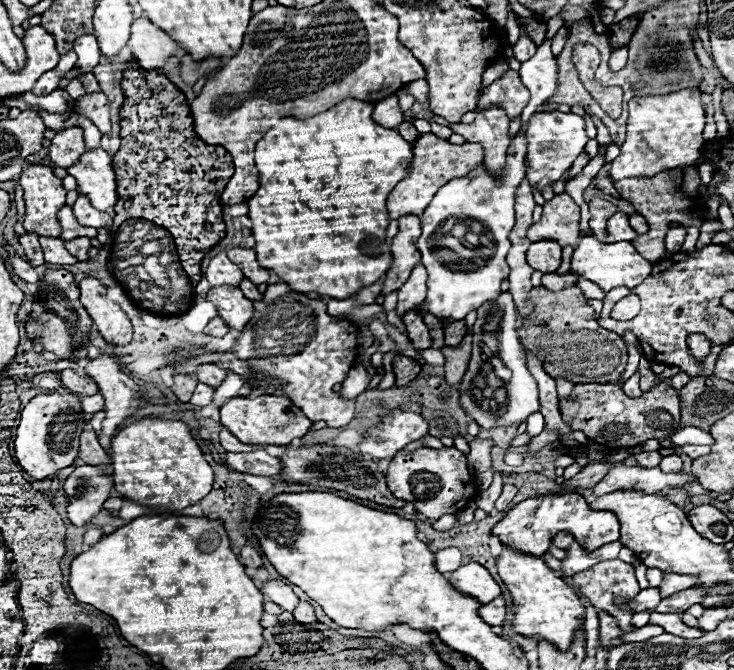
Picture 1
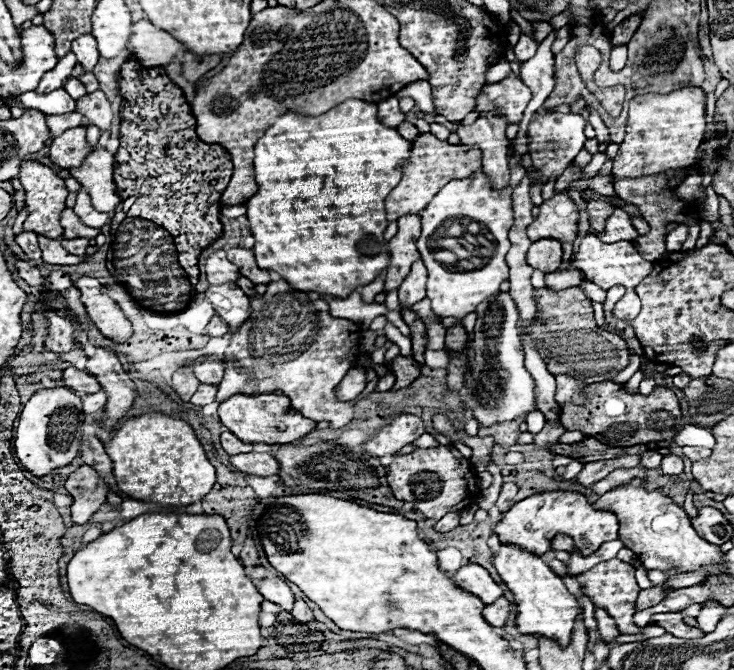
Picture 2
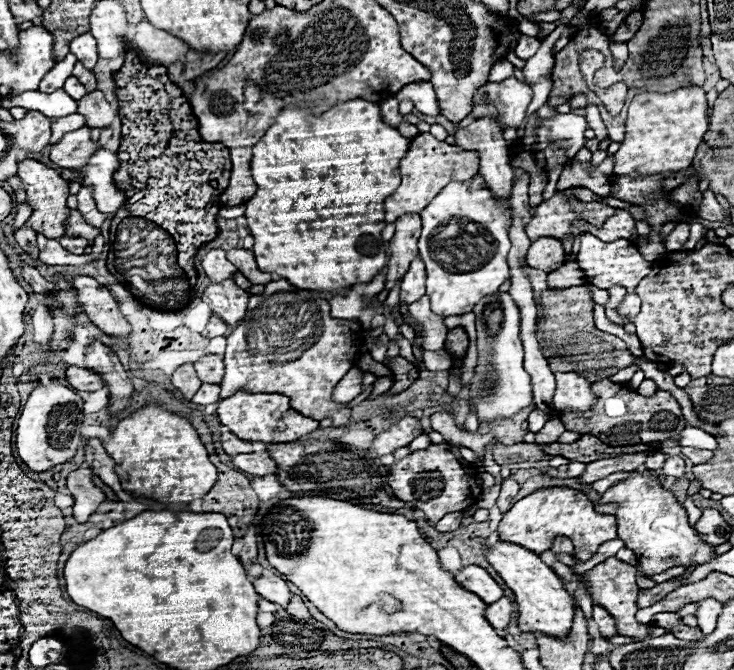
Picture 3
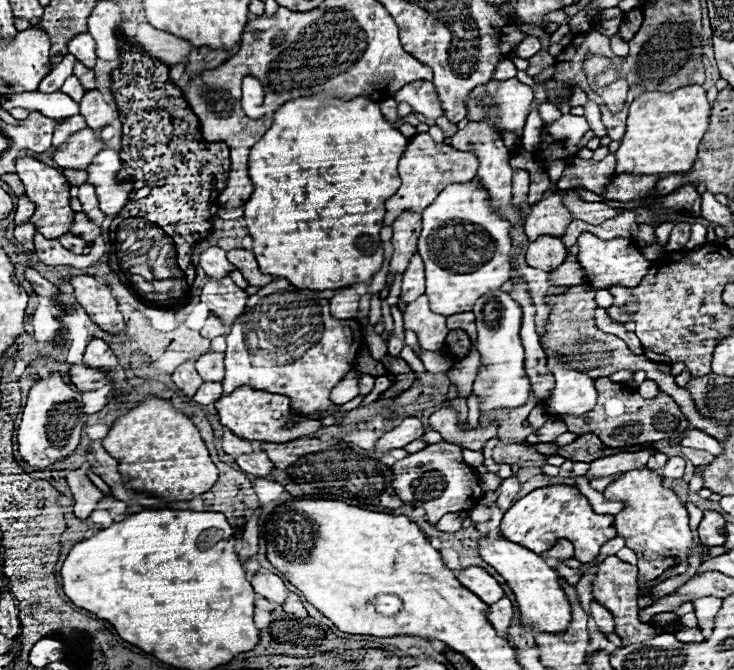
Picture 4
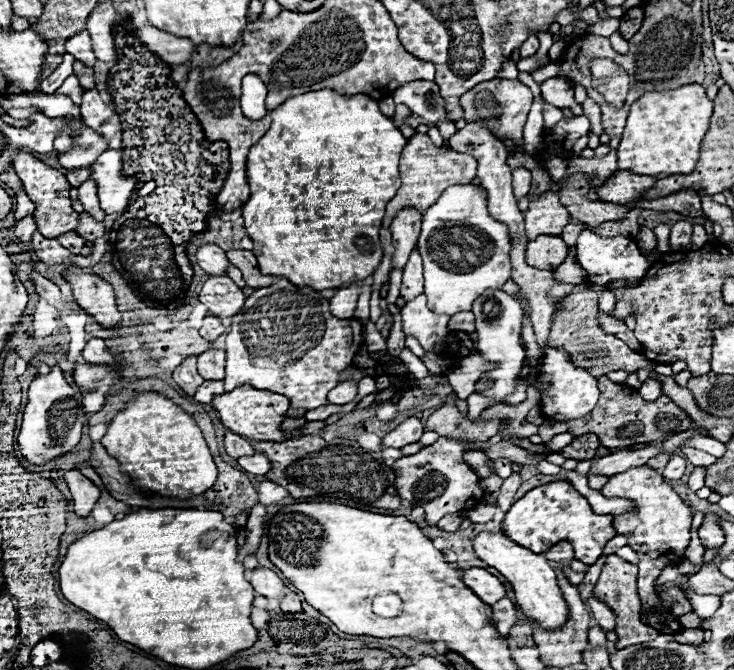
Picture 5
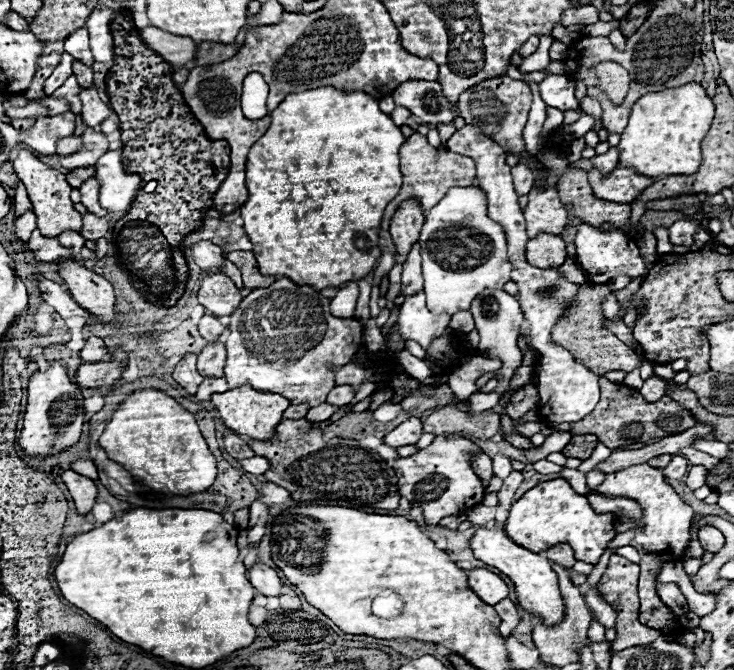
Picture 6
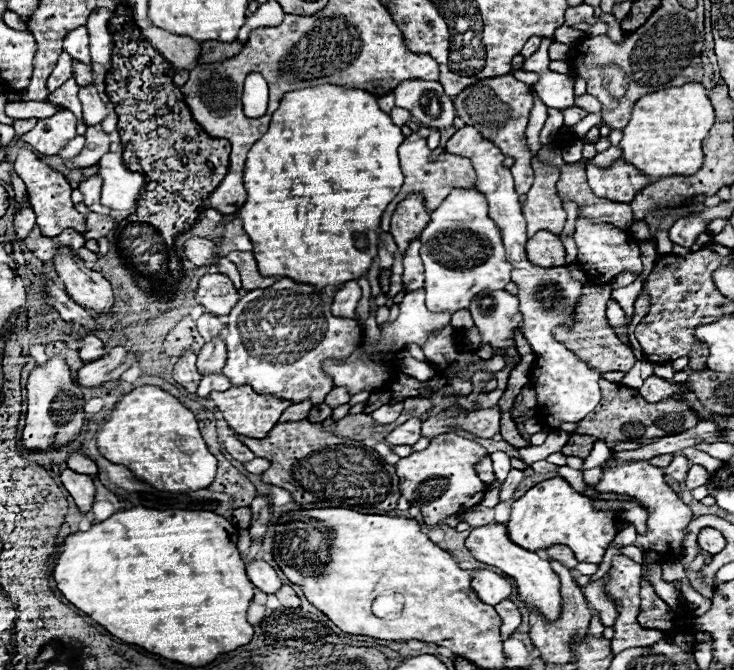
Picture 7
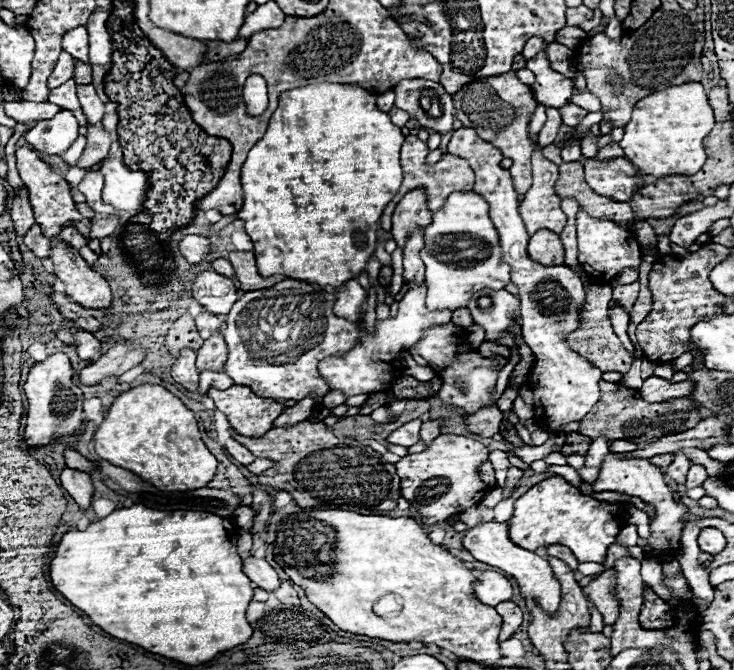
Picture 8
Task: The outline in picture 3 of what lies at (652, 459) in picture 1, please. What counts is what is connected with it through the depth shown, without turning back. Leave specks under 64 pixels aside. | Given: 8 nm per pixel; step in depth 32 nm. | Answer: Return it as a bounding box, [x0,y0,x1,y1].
[644,452,666,470]

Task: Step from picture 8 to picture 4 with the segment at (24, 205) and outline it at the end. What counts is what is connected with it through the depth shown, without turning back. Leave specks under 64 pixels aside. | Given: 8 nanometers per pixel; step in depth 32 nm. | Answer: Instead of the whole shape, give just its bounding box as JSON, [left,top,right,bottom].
[14,222,36,252]

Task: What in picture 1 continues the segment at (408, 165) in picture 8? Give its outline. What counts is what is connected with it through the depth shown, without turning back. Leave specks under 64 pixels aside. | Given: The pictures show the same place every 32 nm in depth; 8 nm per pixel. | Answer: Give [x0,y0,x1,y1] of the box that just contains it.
[386,134,484,220]

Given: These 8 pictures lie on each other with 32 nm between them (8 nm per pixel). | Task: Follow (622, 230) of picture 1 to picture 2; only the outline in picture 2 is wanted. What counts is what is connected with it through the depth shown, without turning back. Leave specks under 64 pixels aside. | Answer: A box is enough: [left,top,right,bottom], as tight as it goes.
[602,208,638,242]

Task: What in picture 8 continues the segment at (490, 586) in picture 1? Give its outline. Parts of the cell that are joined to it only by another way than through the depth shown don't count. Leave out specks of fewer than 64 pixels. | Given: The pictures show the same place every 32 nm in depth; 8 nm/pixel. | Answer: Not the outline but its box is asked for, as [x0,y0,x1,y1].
[474,570,512,606]

